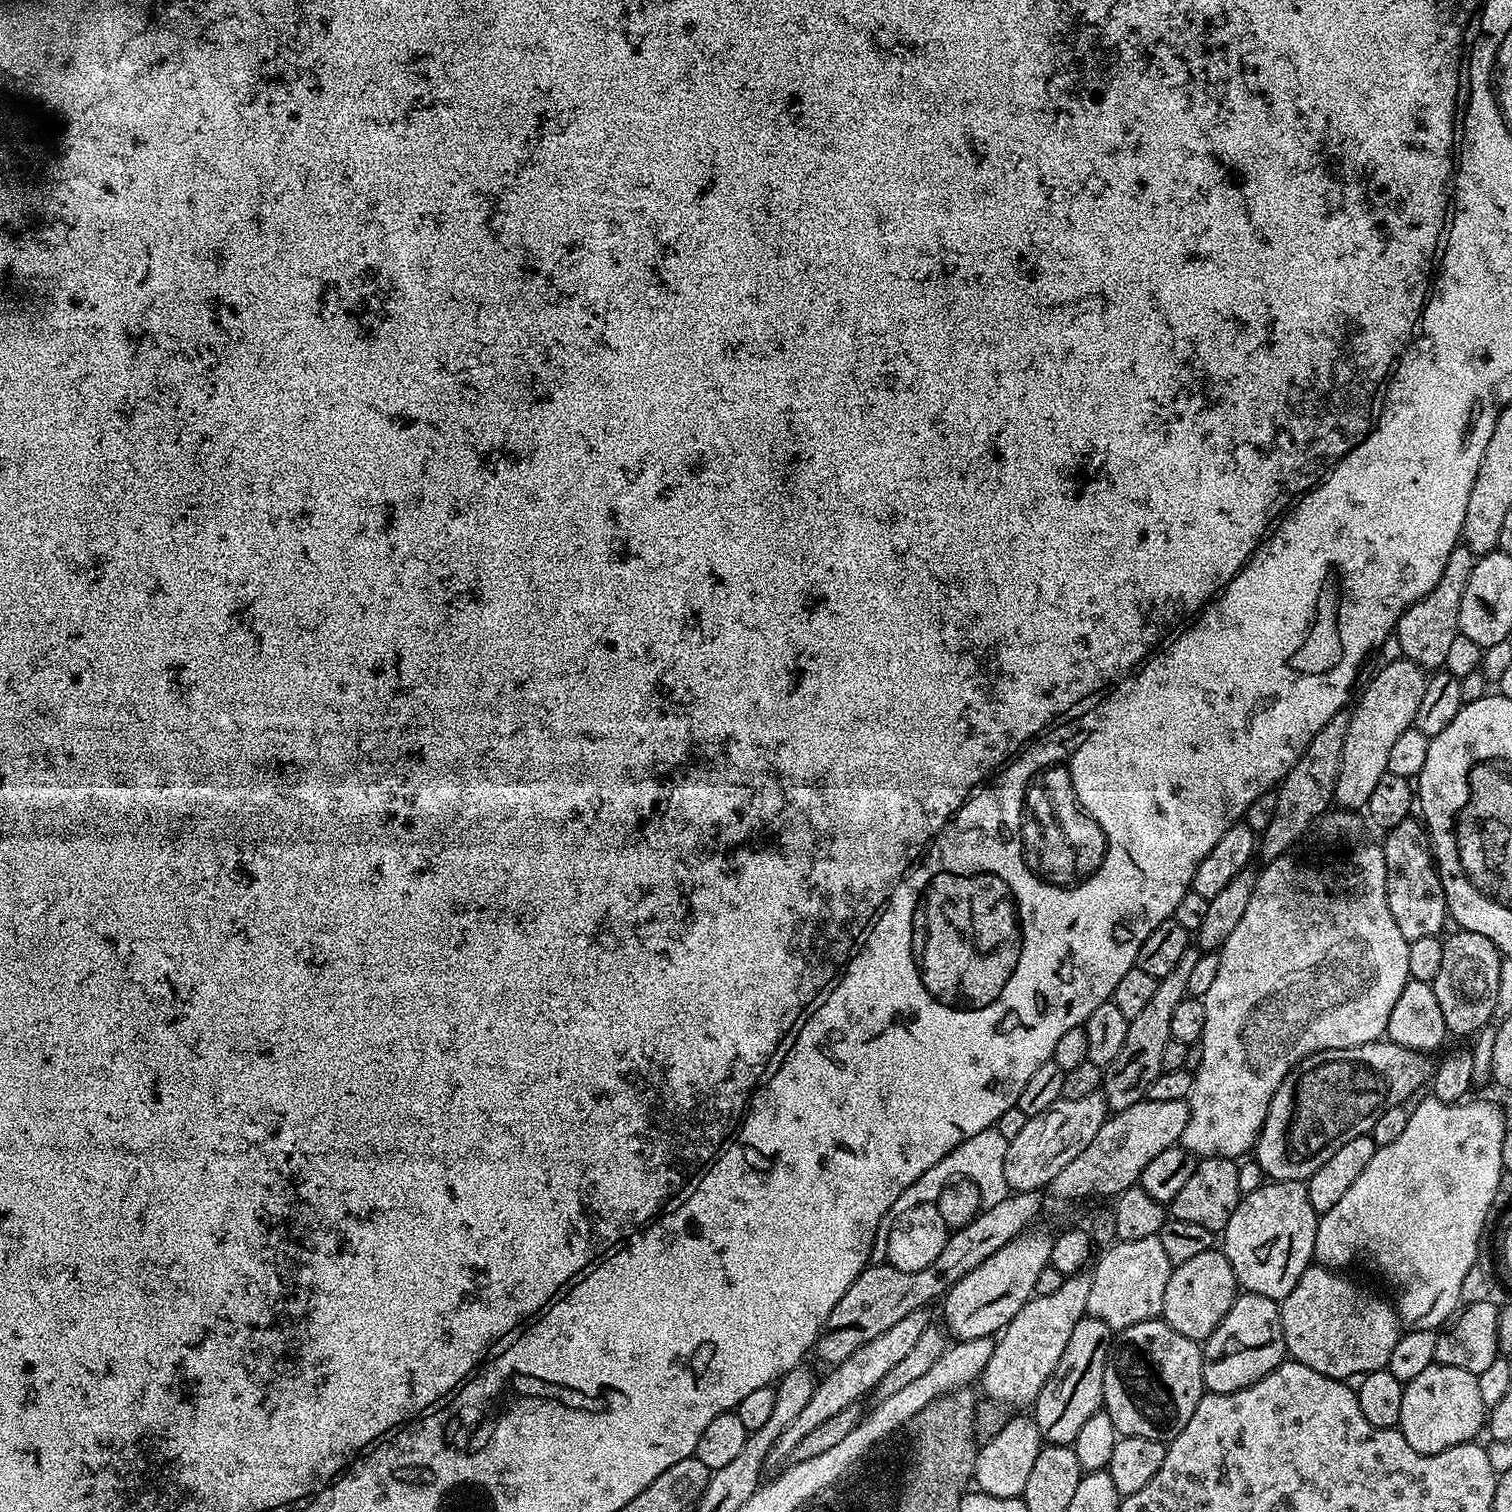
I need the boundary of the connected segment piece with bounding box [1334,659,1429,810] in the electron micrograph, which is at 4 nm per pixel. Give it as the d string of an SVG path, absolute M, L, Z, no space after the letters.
M1399 660L1381 667L1381 672L1369 682L1348 717L1348 733L1342 746L1340 773L1336 779L1335 803L1344 810L1360 810L1367 805L1378 778L1388 770L1390 750L1407 728L1411 728L1418 706L1426 691L1429 677L1425 669L1413 660Z

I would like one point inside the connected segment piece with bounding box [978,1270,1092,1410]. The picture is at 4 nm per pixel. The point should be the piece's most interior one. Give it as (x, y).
(1027, 1349)

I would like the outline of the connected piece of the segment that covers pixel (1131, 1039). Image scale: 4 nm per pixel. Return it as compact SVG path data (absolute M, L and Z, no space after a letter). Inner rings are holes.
M1188 947L1186 954L1178 958L1174 970L1170 970L1170 974L1156 981L1156 989L1150 997L1150 1003L1139 1012L1138 1018L1128 1021L1126 1042L1122 1042L1122 1050L1114 1054L1114 1058L1102 1072L1102 1095L1113 1113L1126 1110L1143 1100L1146 1086L1150 1086L1150 1082L1154 1082L1154 1078L1158 1078L1158 1074L1163 1072L1162 1050L1168 1040L1172 1039L1170 1014L1174 1014L1174 1006L1178 1006L1178 1002L1182 1002L1188 996L1190 974L1201 955L1198 948Z

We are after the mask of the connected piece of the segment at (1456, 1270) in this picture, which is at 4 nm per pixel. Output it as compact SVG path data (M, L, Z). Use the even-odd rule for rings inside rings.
M1435 1098L1427 1099L1422 1101L1416 1109L1413 1107L1409 1111L1406 1130L1402 1130L1401 1136L1394 1142L1390 1142L1390 1146L1377 1148L1374 1158L1370 1158L1366 1170L1362 1170L1362 1174L1356 1179L1354 1186L1350 1186L1350 1190L1346 1190L1343 1198L1335 1204L1334 1210L1323 1213L1319 1217L1316 1226L1315 1259L1323 1267L1333 1270L1344 1270L1344 1267L1351 1260L1369 1260L1396 1287L1394 1307L1396 1315L1400 1317L1401 1325L1418 1330L1436 1330L1447 1325L1453 1319L1457 1309L1461 1307L1462 1278L1466 1278L1470 1266L1474 1266L1481 1255L1482 1251L1478 1248L1479 1234L1482 1233L1482 1224L1486 1219L1486 1212L1490 1210L1495 1191L1498 1190L1500 1173L1504 1171L1502 1166L1502 1138L1506 1131L1503 1114L1494 1105L1487 1104L1484 1100L1469 1099L1467 1102L1447 1104Z

